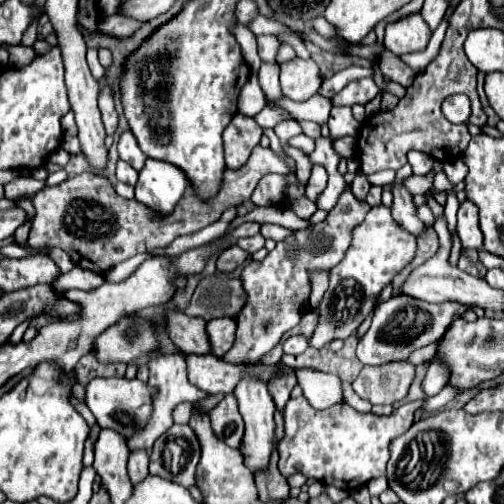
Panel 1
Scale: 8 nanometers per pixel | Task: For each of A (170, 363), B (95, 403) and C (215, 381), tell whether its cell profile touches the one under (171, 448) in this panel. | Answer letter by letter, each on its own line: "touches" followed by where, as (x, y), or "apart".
A: touches (160, 436)
B: apart
C: apart

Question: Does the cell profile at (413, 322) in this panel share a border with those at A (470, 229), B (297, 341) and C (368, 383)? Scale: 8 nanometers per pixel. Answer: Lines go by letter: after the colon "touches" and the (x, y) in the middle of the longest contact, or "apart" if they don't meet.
A: apart
B: apart
C: touches (385, 363)

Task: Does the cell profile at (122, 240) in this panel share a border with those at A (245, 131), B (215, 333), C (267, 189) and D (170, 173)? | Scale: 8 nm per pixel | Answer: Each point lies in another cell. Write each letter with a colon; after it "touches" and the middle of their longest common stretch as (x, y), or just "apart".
A: touches (241, 165)
B: apart
C: touches (262, 177)
D: touches (155, 212)

